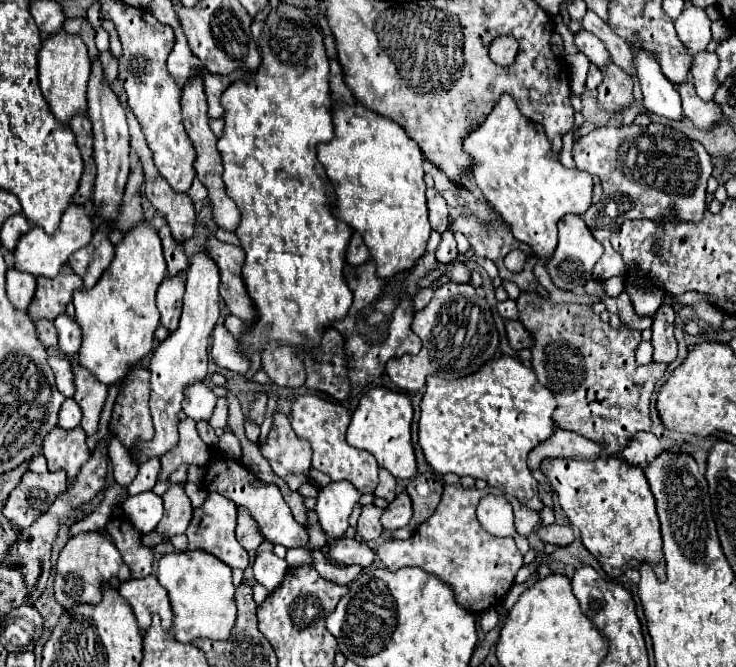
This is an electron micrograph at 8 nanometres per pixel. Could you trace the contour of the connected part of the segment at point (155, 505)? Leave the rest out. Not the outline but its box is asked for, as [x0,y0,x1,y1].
[123,492,163,534]

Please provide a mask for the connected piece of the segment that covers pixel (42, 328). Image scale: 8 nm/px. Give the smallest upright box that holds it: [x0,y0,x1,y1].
[35,320,57,348]

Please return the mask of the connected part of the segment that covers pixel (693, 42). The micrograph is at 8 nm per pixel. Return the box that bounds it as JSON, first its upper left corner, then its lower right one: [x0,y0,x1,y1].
[675,8,711,52]

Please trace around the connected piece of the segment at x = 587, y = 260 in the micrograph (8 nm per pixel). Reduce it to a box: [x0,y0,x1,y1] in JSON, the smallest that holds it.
[547,216,603,290]

